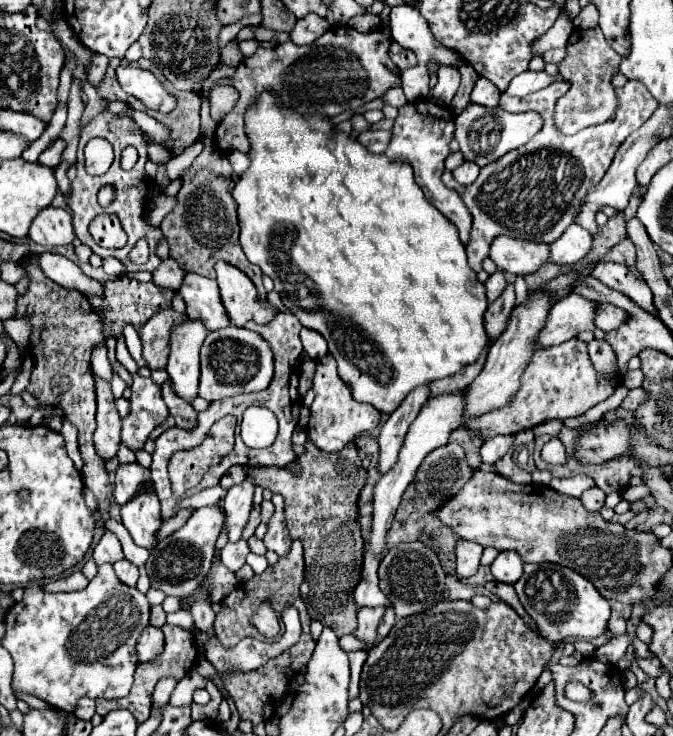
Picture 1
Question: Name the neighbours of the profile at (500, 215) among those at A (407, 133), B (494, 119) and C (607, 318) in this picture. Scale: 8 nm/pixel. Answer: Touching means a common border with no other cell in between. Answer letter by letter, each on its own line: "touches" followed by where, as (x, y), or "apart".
A: touches (463, 202)
B: touches (526, 142)
C: apart

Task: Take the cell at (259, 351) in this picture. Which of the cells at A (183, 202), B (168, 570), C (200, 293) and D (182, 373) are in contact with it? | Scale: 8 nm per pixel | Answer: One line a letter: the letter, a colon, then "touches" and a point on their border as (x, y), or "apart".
A: apart
B: apart
C: touches (220, 328)
D: touches (200, 362)

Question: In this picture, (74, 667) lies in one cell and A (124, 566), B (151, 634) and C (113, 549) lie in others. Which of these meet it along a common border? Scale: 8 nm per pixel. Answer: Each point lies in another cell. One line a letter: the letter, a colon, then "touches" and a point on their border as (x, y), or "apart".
A: touches (120, 579)
B: touches (136, 642)
C: touches (105, 563)

